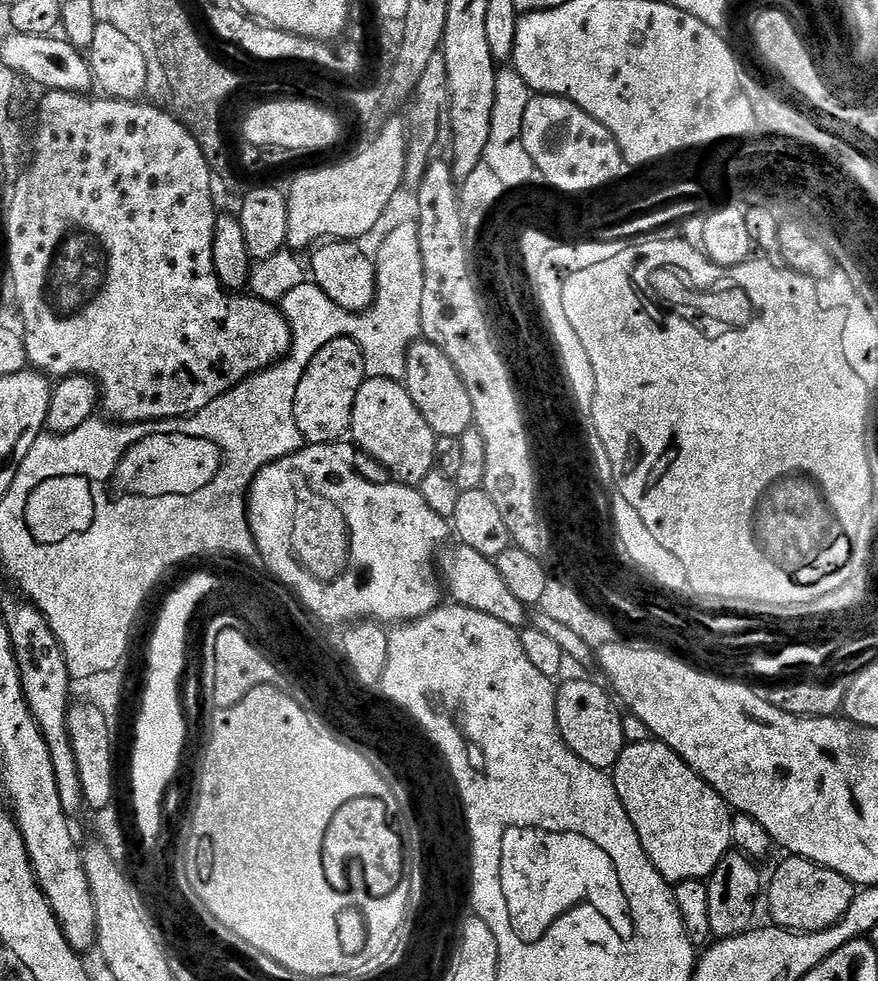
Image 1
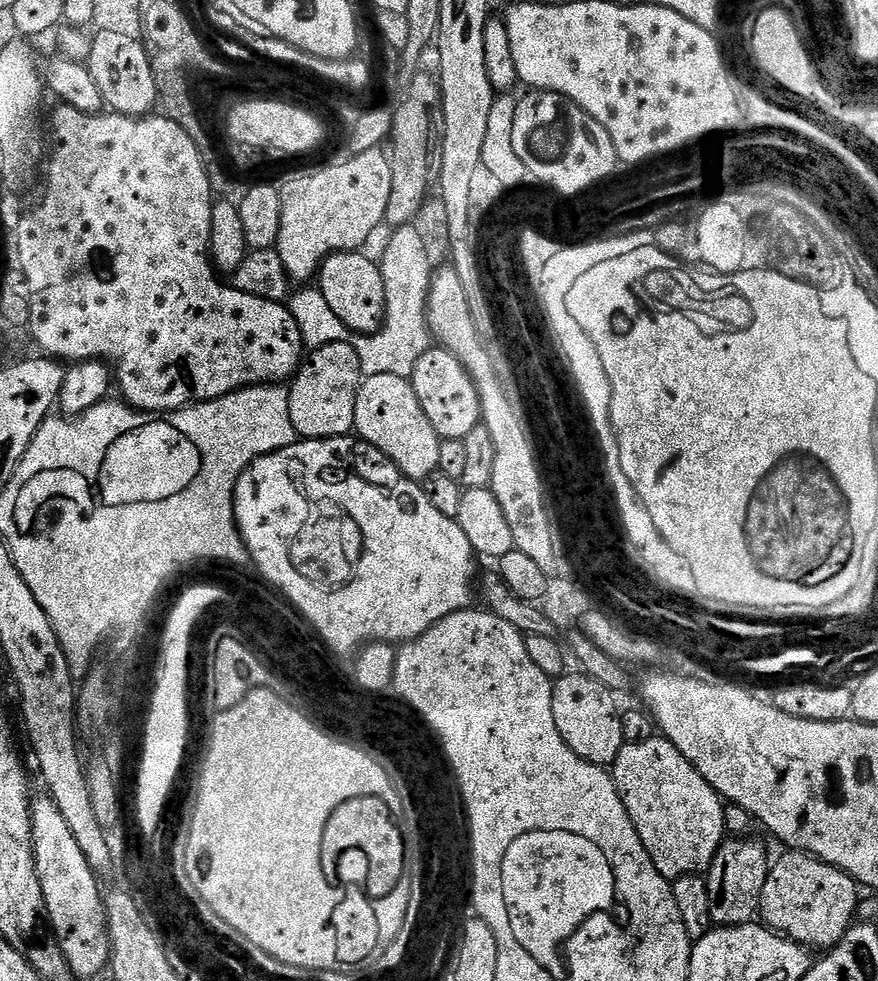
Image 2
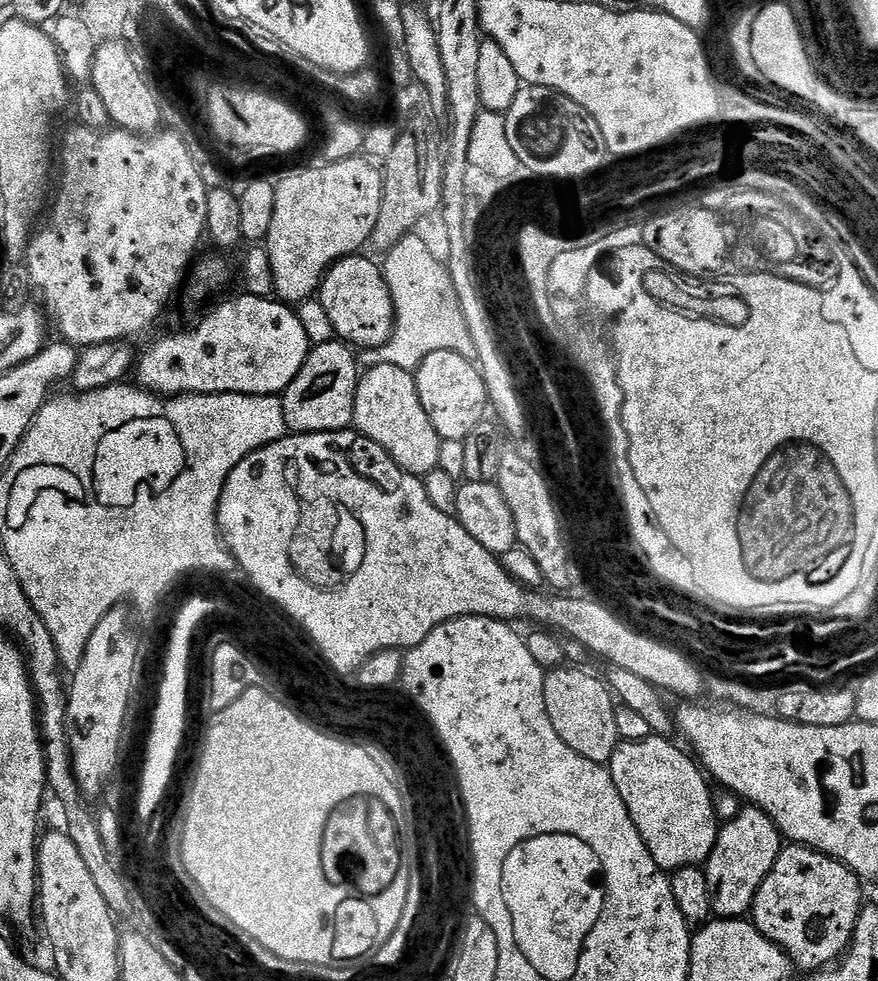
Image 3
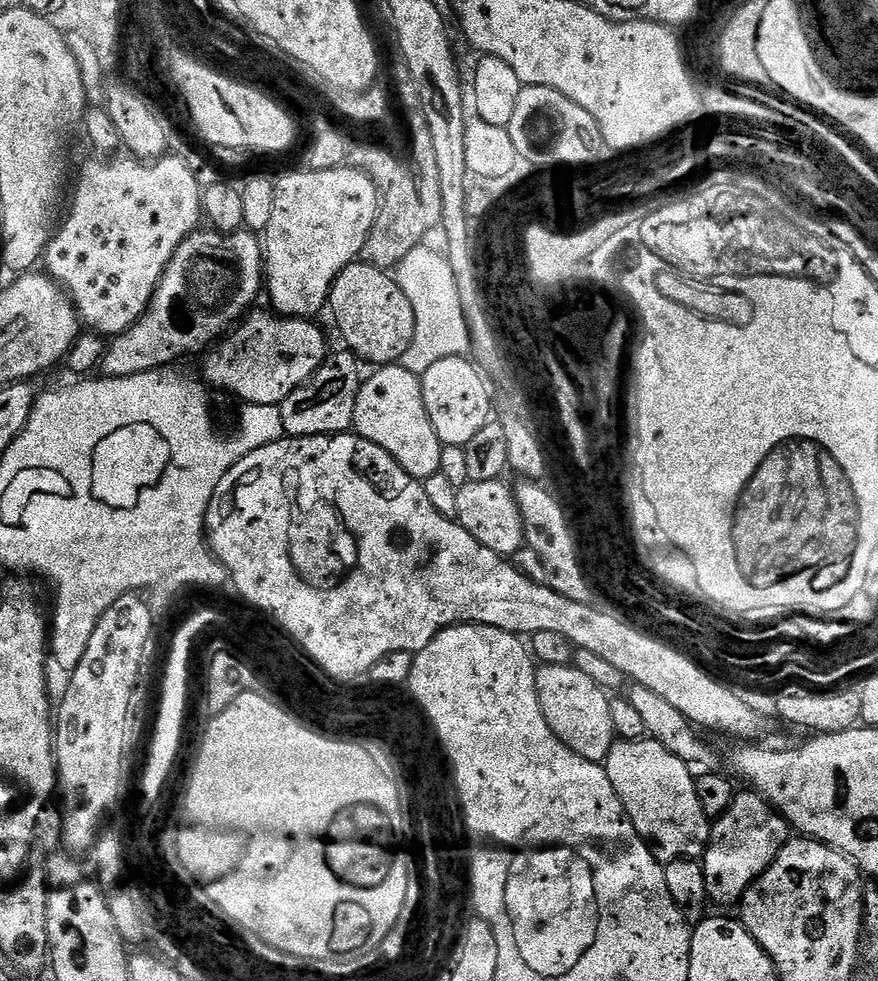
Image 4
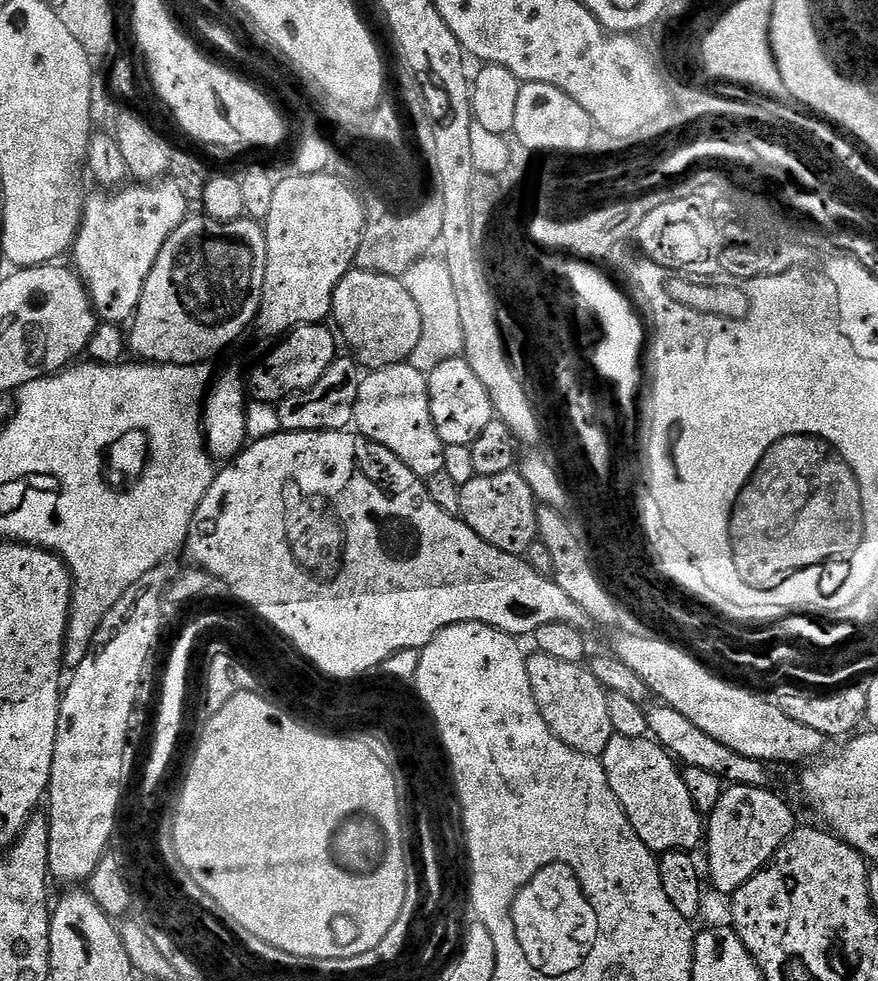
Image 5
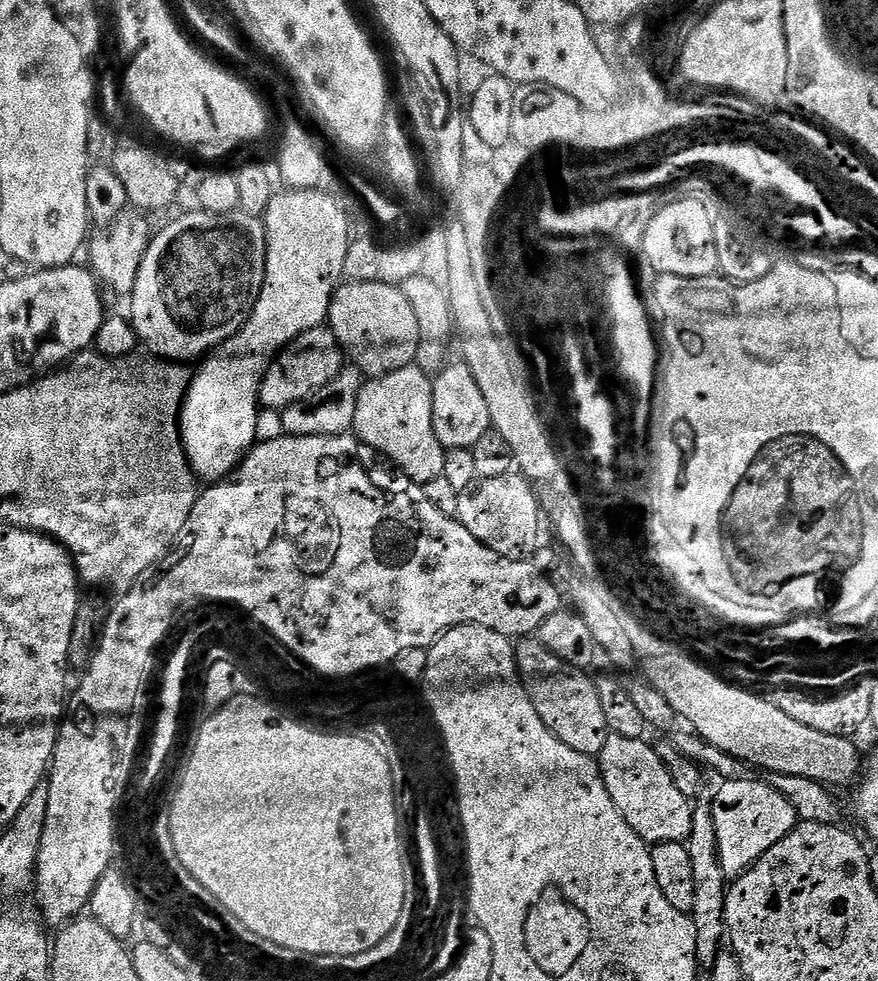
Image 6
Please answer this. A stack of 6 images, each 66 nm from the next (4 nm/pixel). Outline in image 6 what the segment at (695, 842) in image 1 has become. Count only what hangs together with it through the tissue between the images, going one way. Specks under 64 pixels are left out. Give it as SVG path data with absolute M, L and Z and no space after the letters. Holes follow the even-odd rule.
M609 735L598 757L602 782L606 782L606 790L610 790L610 798L614 798L618 814L626 818L630 830L641 836L645 844L683 844L692 826L693 801L680 793L678 786L674 786L670 770L666 770L655 747L648 743L647 739L635 740Z

